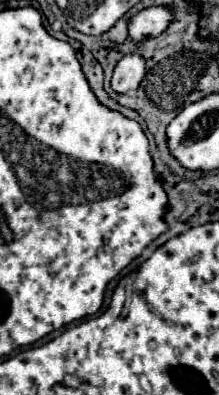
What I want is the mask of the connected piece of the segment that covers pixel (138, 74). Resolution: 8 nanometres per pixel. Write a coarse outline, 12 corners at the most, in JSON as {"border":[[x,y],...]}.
{"border":[[126,55],[112,75],[112,89],[128,93],[146,75],[142,55]]}

